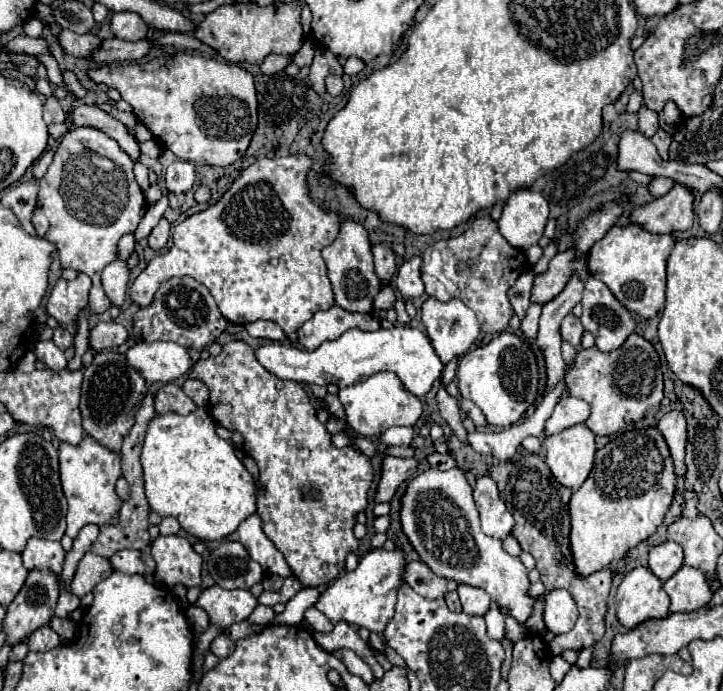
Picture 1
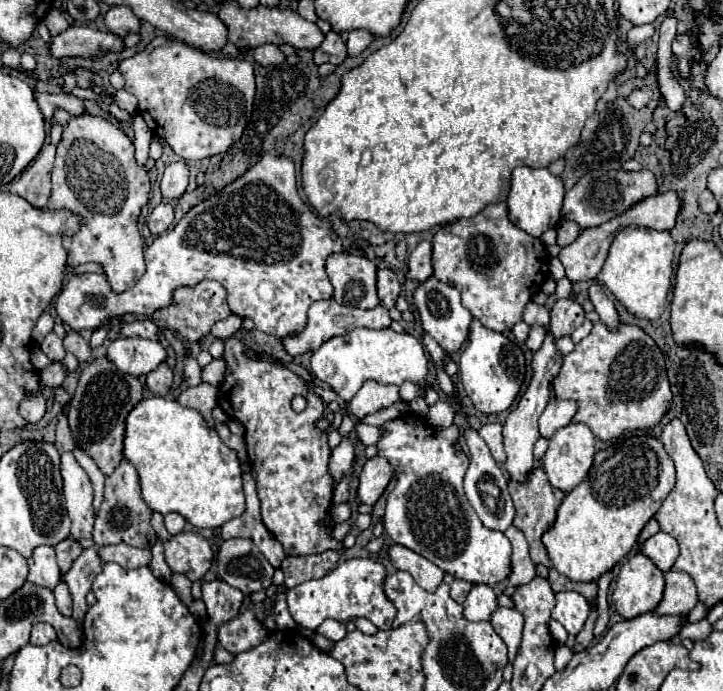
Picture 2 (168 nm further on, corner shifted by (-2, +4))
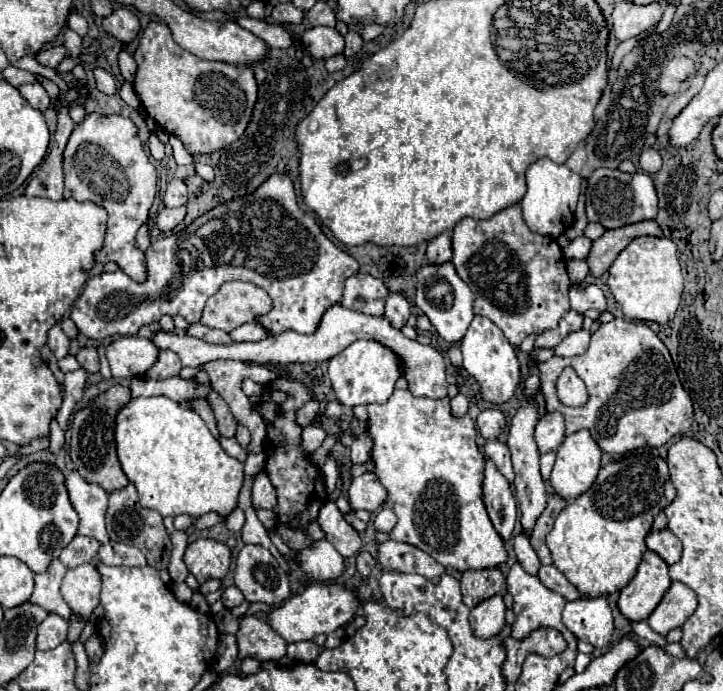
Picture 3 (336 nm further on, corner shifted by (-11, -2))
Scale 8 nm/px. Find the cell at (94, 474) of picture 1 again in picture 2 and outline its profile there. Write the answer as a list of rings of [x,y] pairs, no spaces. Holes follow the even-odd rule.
[[[71,452],[61,454],[61,476],[63,476],[63,494],[67,502],[67,512],[71,516],[71,536],[73,538],[91,538],[93,532],[93,486],[87,472],[77,464]]]

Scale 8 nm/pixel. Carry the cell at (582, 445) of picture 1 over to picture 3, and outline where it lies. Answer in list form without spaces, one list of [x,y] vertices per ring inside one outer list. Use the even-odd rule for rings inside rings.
[[[588,430],[566,436],[556,452],[556,464],[550,484],[564,500],[574,500],[584,494],[598,476],[602,450]]]

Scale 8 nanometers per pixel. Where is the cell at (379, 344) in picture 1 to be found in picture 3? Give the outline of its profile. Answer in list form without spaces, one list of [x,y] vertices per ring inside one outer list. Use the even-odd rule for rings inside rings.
[[[356,340],[346,350],[336,354],[328,362],[328,378],[342,406],[354,408],[358,404],[384,404],[392,392],[398,378],[404,376],[404,364],[400,356],[376,340]]]

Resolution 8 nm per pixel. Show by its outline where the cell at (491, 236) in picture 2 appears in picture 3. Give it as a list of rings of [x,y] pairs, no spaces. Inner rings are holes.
[[[520,204],[504,208],[490,220],[462,218],[452,230],[452,250],[452,264],[456,266],[456,274],[460,274],[460,278],[468,282],[472,292],[476,294],[472,308],[474,314],[490,318],[502,330],[502,334],[508,338],[512,346],[518,346],[530,334],[542,334],[544,330],[556,328],[560,318],[570,310],[570,280],[566,274],[562,250],[554,238],[540,236],[528,230],[528,226],[522,220]]]

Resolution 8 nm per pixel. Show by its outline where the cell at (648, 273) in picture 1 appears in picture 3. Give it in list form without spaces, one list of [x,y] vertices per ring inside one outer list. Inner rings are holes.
[[[640,236],[632,240],[608,270],[608,286],[614,300],[622,306],[622,312],[630,320],[668,324],[680,304],[682,296],[682,272],[678,260],[678,248],[670,238]]]

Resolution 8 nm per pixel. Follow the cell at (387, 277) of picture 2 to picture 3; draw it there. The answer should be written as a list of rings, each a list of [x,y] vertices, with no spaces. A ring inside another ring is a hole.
[[[390,292],[386,298],[386,312],[384,316],[396,326],[402,328],[410,316],[410,304],[400,292]]]

